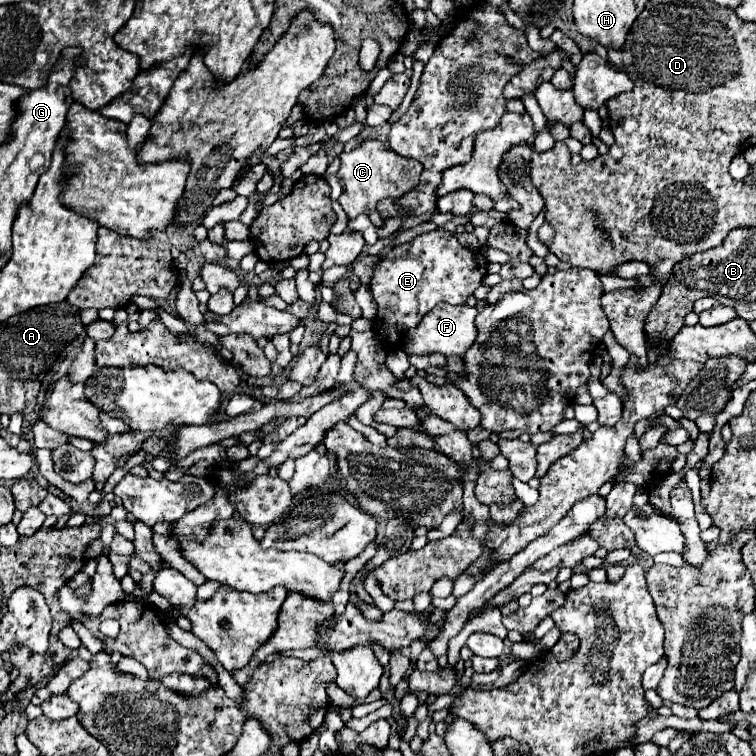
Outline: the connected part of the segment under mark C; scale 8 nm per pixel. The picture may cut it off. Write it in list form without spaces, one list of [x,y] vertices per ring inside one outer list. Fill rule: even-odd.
[[[364,140],[352,152],[338,154],[338,158],[340,158],[338,180],[344,188],[338,202],[342,210],[348,214],[348,218],[356,218],[358,214],[370,214],[376,210],[376,204],[380,200],[400,198],[412,188],[416,188],[416,184],[420,182],[422,164],[416,160],[396,156],[396,152],[392,152],[380,140]]]

